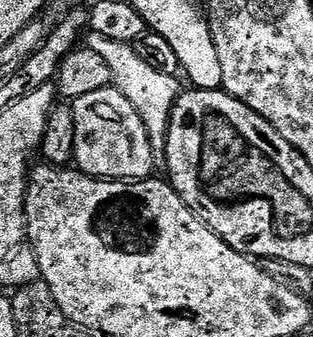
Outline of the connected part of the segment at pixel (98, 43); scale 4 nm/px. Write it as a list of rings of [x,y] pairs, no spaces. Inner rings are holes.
[[[91,32],[88,37],[88,40],[85,40],[86,47],[97,50],[97,54],[101,54],[105,62],[109,62],[109,70],[113,70],[114,87],[118,88],[121,94],[125,94],[129,102],[133,102],[137,114],[141,114],[141,122],[145,122],[145,130],[148,140],[151,141],[152,150],[156,154],[162,153],[171,124],[171,112],[181,93],[178,79],[153,69],[148,62],[145,62],[145,58],[138,56],[132,45],[113,42],[111,38],[105,38],[96,32]]]

